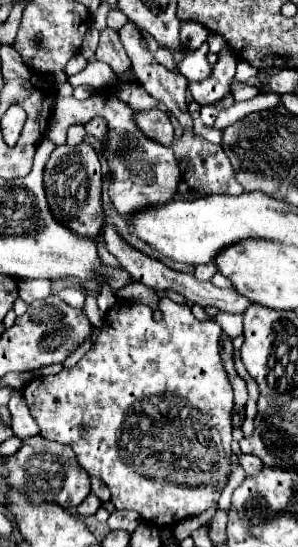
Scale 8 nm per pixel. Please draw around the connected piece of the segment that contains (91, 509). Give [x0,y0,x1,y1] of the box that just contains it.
[77,493,101,515]

